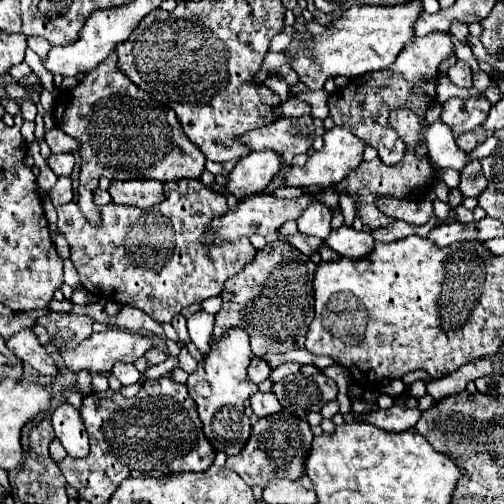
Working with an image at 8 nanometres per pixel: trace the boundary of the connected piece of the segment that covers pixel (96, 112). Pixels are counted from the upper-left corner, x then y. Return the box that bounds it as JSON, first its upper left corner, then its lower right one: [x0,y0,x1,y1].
[53,53,203,225]

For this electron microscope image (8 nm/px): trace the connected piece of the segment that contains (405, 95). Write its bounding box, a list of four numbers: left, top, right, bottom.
[327,33,453,165]

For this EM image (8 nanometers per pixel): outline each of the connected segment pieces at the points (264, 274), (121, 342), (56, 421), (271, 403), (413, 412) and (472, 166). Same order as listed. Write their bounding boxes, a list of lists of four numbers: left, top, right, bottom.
[[213,247,315,357],[59,329,153,373],[51,403,89,457],[251,393,281,417],[365,407,421,431],[461,161,487,197]]

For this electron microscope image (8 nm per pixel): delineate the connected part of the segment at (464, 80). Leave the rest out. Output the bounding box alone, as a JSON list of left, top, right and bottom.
[447,61,473,87]

